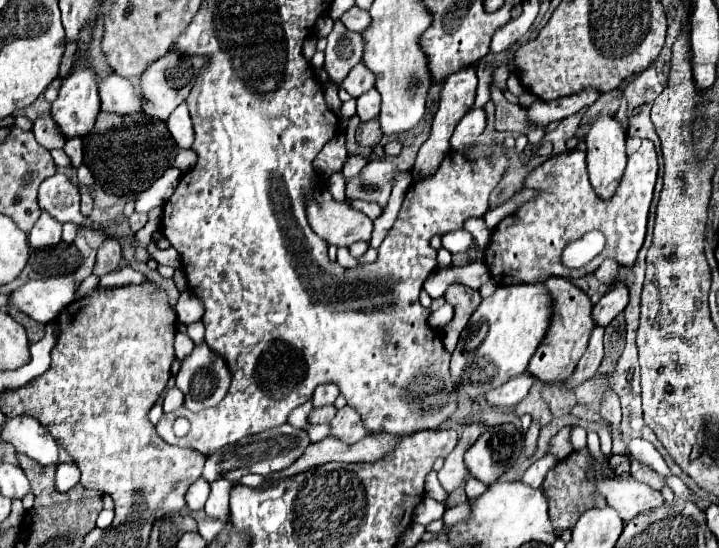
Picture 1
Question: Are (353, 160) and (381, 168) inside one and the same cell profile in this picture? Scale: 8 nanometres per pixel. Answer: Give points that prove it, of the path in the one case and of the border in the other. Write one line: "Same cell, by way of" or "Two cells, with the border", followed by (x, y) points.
Two cells, with the border (347, 180), (353, 178), (353, 176), (358, 175), (358, 173), (361, 173), (363, 171), (363, 168), (366, 166), (366, 163), (369, 161), (369, 158)

